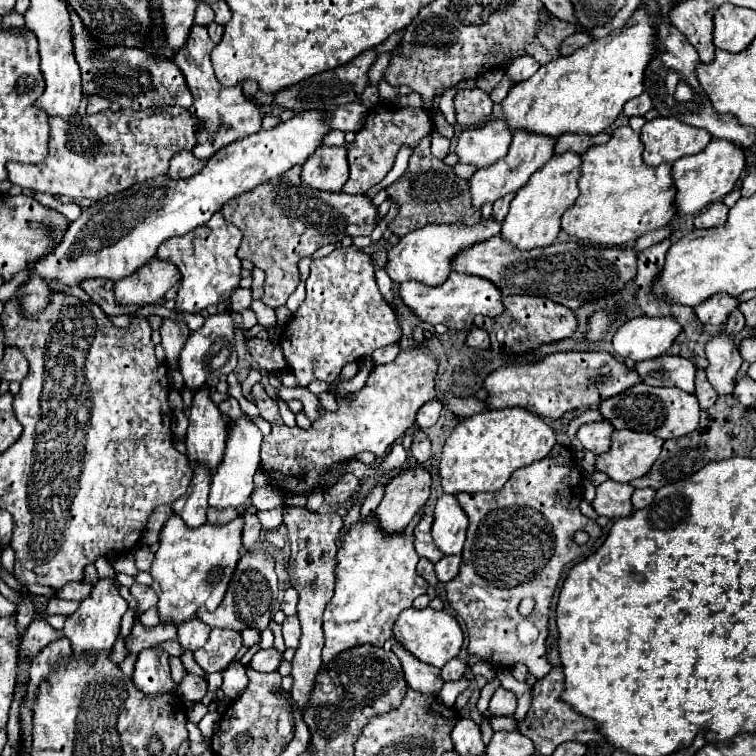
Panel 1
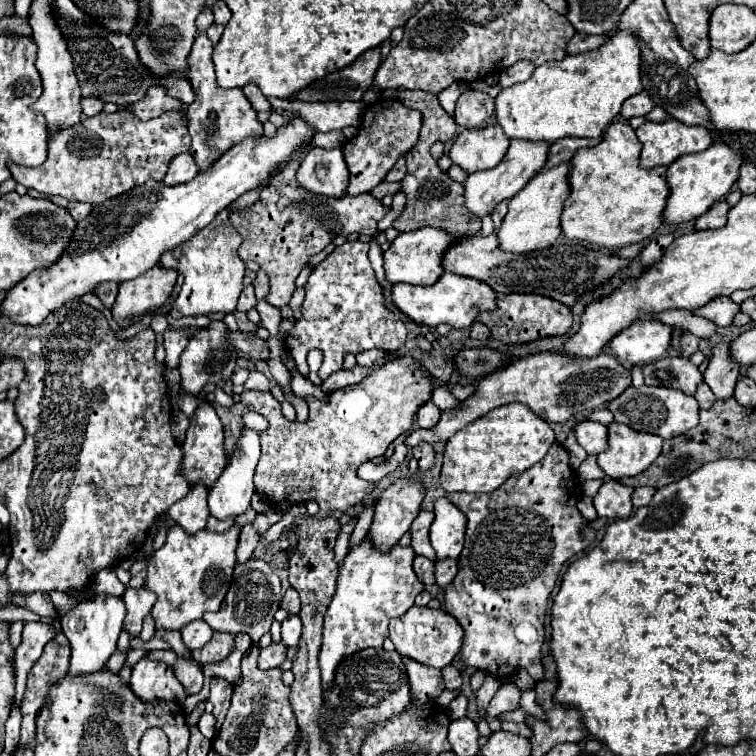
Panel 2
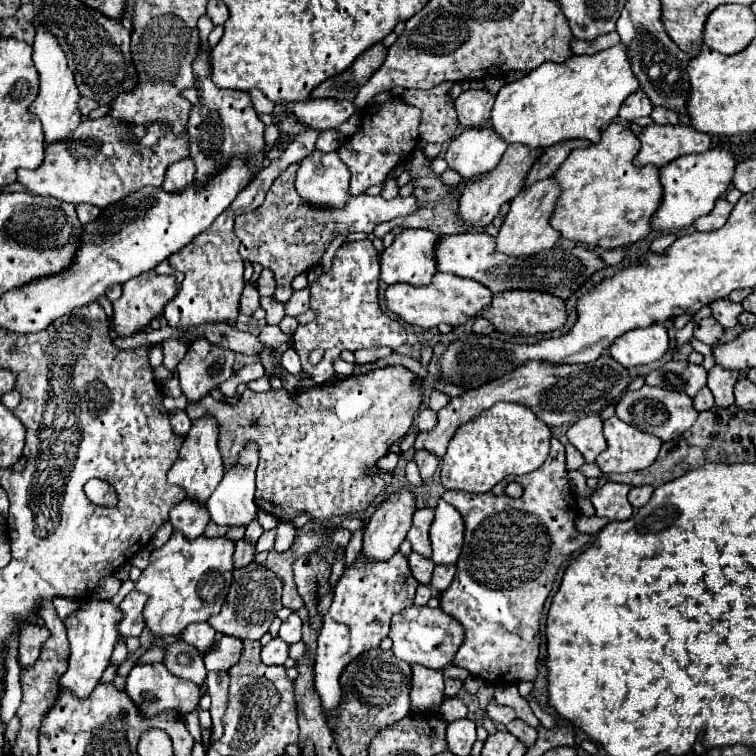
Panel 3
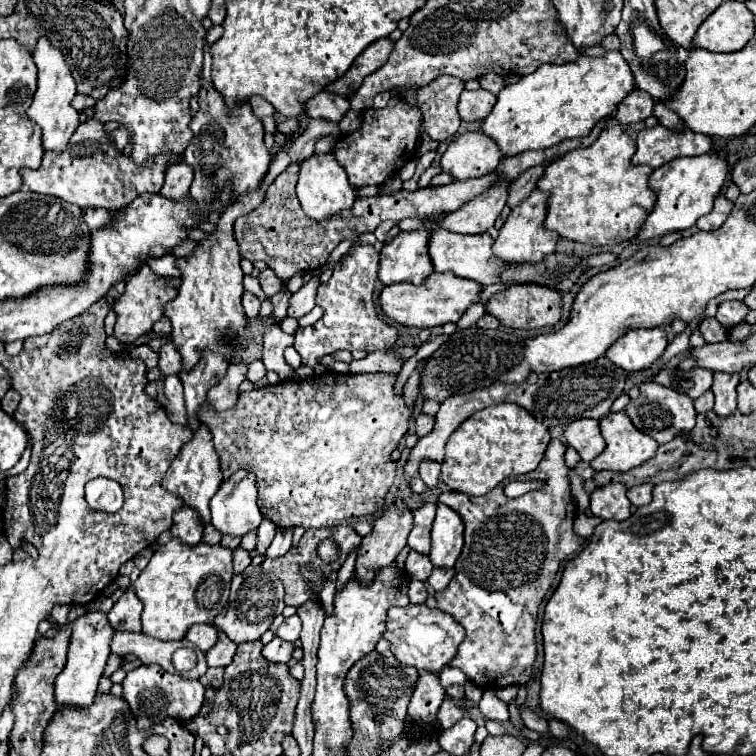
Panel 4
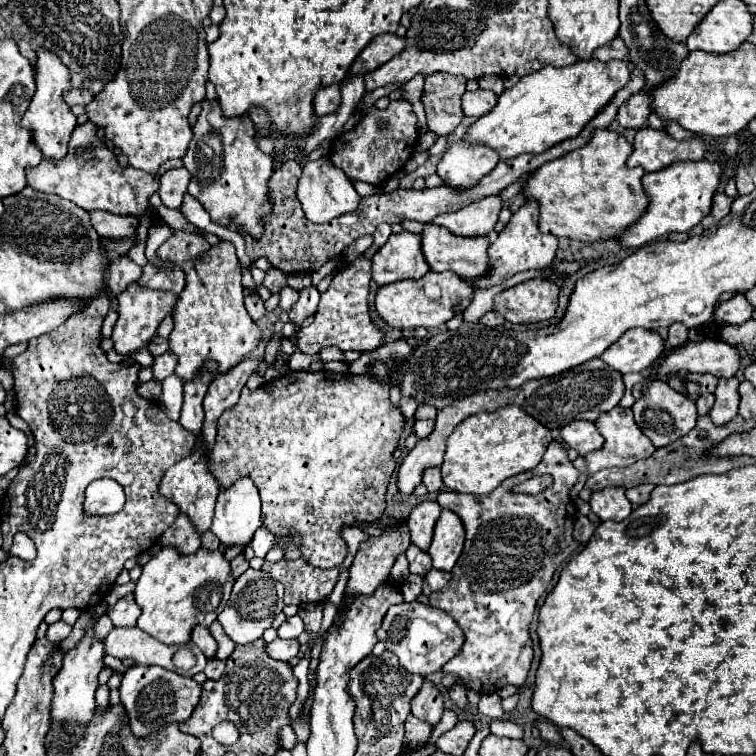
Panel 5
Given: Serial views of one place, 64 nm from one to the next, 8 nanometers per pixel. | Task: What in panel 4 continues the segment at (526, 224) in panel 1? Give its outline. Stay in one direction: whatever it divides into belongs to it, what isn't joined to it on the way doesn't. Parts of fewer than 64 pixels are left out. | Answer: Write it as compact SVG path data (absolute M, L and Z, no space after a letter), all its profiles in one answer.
M534 190L532 196L528 196L528 200L524 200L524 204L520 204L516 210L510 212L508 220L504 222L500 236L496 238L492 252L496 258L500 258L506 264L540 264L544 262L544 258L548 254L552 254L556 250L556 240L558 234L556 232L548 232L544 230L544 216L546 216L546 192Z

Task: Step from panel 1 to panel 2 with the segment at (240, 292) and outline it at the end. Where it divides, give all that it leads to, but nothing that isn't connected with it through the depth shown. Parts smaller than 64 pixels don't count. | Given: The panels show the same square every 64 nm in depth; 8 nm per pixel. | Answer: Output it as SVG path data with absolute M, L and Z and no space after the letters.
M252 284L244 286L244 290L242 290L240 298L238 298L238 310L248 312L248 310L252 310L256 306L256 302L258 300L256 300L256 294L254 294L254 286Z

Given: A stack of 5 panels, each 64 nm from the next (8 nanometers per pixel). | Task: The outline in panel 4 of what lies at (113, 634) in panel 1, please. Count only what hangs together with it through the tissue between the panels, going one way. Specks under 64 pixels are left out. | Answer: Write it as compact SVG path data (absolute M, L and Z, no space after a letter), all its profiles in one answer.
M88 612L72 622L72 636L68 648L68 660L64 670L56 676L56 704L58 708L90 708L96 696L98 680L110 656L110 640L112 640L112 626L108 624L106 614L102 612Z

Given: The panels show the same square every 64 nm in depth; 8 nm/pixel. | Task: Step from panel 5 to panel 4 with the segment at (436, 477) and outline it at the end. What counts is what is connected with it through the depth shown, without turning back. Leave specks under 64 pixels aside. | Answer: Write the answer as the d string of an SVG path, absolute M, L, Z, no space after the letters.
M438 462L420 464L420 478L428 488L436 488L440 482L440 464Z

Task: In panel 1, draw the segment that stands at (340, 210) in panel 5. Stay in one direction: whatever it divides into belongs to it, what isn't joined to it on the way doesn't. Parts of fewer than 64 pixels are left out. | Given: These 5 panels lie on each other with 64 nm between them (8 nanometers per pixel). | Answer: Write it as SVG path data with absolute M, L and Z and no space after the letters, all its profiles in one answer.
M318 146L316 152L302 164L302 180L322 192L342 192L348 182L348 162L346 148Z

